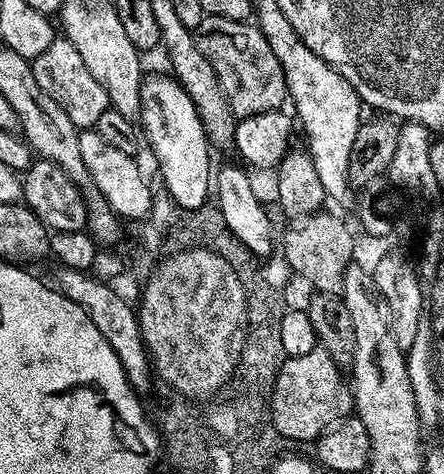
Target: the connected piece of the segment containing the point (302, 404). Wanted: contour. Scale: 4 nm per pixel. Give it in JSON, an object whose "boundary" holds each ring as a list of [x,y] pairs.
{"boundary":[[[315,347],[308,355],[286,357],[270,393],[269,417],[287,442],[310,441],[318,438],[332,425],[351,416],[354,394],[349,380],[342,378],[343,370],[328,351]]]}

